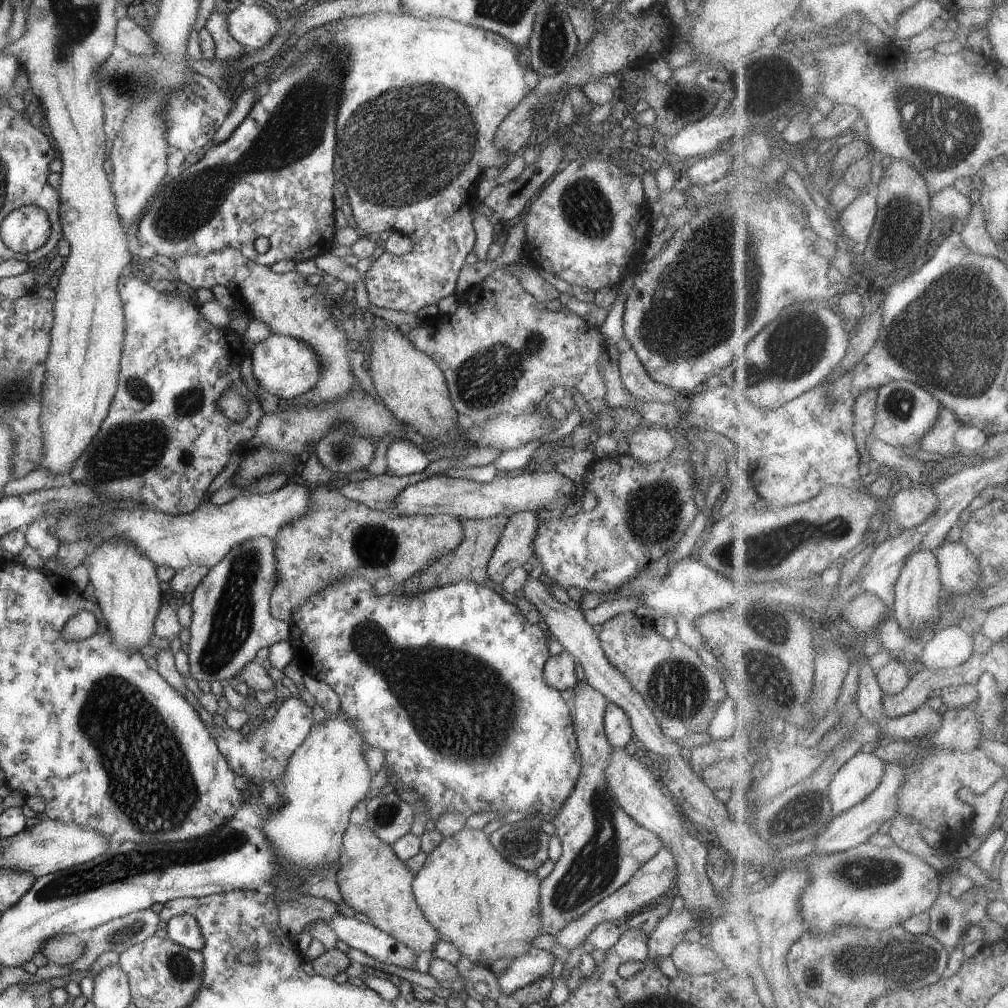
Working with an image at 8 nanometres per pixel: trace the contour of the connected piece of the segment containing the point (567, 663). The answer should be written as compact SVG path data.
M567 651L551 656L544 666L544 681L567 696L568 688L573 688L578 680L575 672L575 658Z

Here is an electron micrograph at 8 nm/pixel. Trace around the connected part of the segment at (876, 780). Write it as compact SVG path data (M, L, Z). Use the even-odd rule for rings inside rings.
M866 752L853 757L836 774L830 790L835 815L867 801L883 785L887 772L888 762L876 754Z

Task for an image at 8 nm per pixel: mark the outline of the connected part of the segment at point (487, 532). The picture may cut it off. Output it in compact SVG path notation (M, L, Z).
M501 515L484 520L468 518L458 518L458 520L462 524L460 546L456 546L456 550L436 558L435 562L428 564L428 568L420 570L412 578L408 578L408 581L404 584L404 594L422 594L422 592L432 590L432 588L450 585L454 582L460 582L460 580L472 580L476 584L486 587L494 586L493 581L487 574L487 565L509 519Z

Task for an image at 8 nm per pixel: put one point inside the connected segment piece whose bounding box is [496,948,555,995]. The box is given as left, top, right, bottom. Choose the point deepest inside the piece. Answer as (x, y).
(525, 970)

